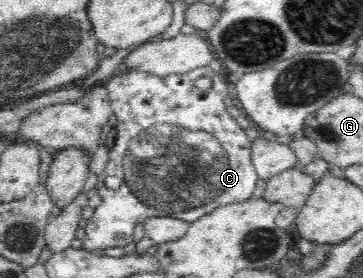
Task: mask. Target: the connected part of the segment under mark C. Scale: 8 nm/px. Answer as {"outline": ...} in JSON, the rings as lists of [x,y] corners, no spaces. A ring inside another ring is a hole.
{"outline":[[[204,66],[185,74],[176,74],[161,78],[160,76],[151,76],[148,72],[141,72],[140,70],[130,68],[130,70],[121,69],[115,72],[111,77],[110,82],[105,86],[108,89],[110,104],[112,105],[114,116],[118,119],[118,123],[115,127],[110,129],[104,140],[104,145],[109,149],[109,159],[105,169],[99,174],[97,184],[95,185],[96,190],[98,190],[101,196],[102,203],[94,210],[94,216],[87,220],[87,225],[84,228],[84,249],[92,253],[92,250],[106,250],[106,248],[114,248],[115,246],[124,248],[127,244],[132,242],[132,233],[134,228],[136,228],[136,224],[139,222],[143,223],[148,218],[162,216],[182,219],[191,223],[214,212],[219,207],[244,202],[252,198],[254,188],[256,188],[256,182],[258,182],[259,179],[258,173],[254,168],[254,163],[252,163],[251,146],[253,142],[248,139],[244,129],[238,125],[236,119],[234,119],[226,109],[224,100],[226,100],[226,96],[232,94],[232,92],[228,92],[223,72],[215,72],[210,69],[209,66]],[[200,78],[212,79],[212,86],[206,91],[200,90],[200,88],[196,86],[196,80]]]}

